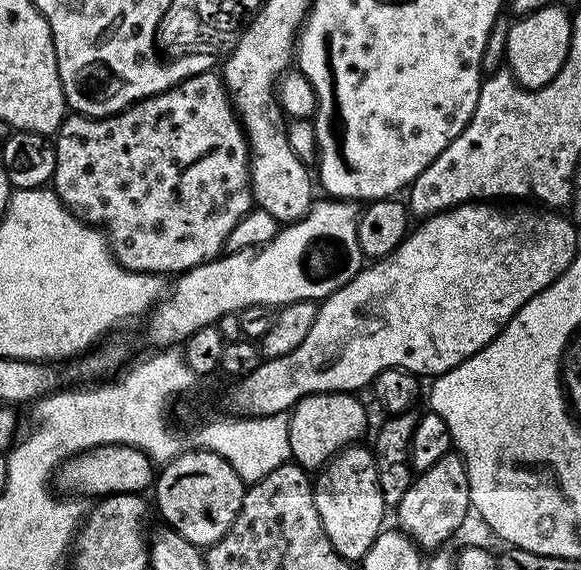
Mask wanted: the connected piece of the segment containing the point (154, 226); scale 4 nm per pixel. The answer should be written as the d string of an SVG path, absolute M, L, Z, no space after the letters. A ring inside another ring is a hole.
M204 71L202 74L192 76L188 80L183 80L180 84L175 84L172 88L167 88L164 92L159 92L153 96L147 96L144 100L137 100L135 104L124 108L118 114L113 116L77 116L75 114L65 115L63 124L60 125L59 132L55 133L54 143L56 145L56 169L52 175L50 184L54 189L60 201L66 205L77 218L83 220L86 224L91 224L101 229L107 239L109 248L112 249L112 255L123 266L132 272L150 272L153 274L165 274L164 272L172 272L171 274L179 274L189 272L192 268L198 267L199 264L205 264L207 260L217 259L224 252L224 243L230 234L230 230L234 230L234 226L238 226L238 222L242 222L242 218L247 212L253 211L254 201L252 198L252 173L250 171L250 149L248 147L248 137L244 135L244 126L240 122L240 117L236 115L236 110L232 106L232 98L228 95L228 87L224 85L223 75L219 71Z

